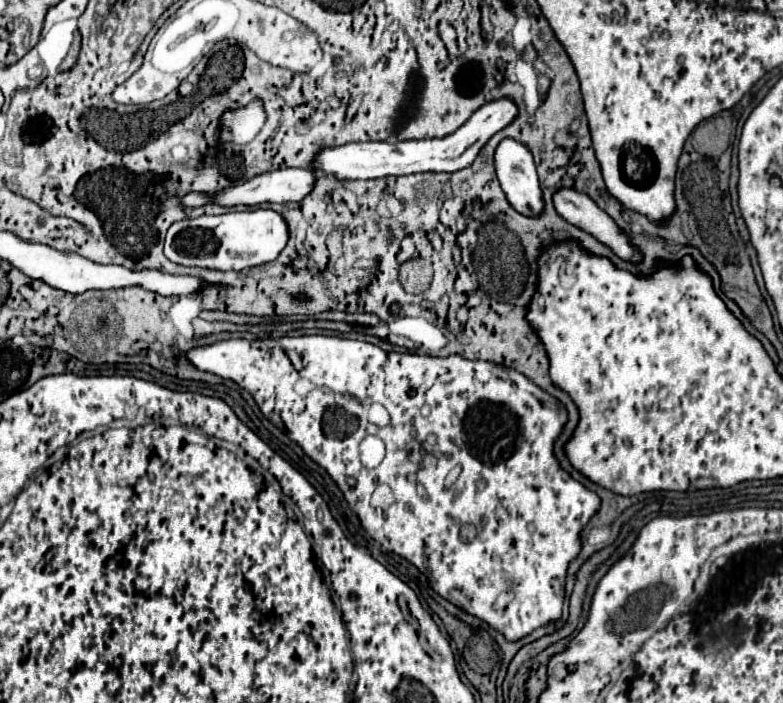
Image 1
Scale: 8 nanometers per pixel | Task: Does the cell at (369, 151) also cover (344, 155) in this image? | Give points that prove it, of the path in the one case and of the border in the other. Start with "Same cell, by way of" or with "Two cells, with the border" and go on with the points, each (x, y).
Same cell, by way of (356, 157)

